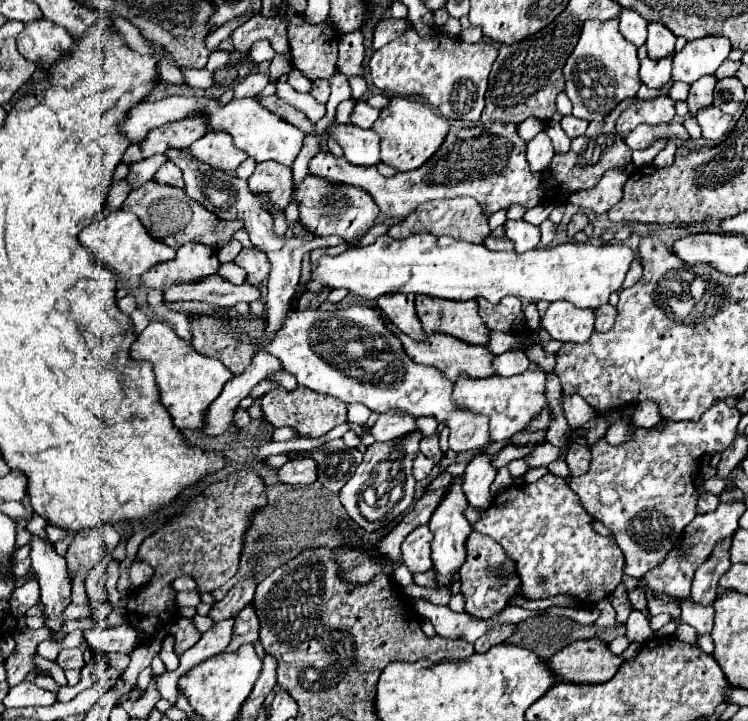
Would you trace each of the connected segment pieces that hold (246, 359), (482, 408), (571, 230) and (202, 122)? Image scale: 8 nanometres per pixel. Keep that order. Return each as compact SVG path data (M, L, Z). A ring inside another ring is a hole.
M198 313L198 315L188 315L188 321L190 321L194 349L200 351L202 355L212 355L222 359L222 363L226 363L226 367L234 375L240 375L250 365L250 359L254 357L254 343L258 343L258 339L266 329L264 319L234 319L234 317L224 319L216 315Z
M524 371L512 377L492 375L490 379L470 379L468 375L458 375L454 383L454 405L464 411L474 411L476 415L486 415L492 427L492 441L510 439L514 433L522 431L528 421L546 407L546 387L544 371Z
M576 213L576 215L572 217L572 221L568 223L568 229L566 229L566 231L568 231L570 237L574 237L574 233L580 231L580 229L584 229L588 223L590 223L590 219L588 219L586 213Z
M192 115L188 119L166 123L162 127L156 127L154 131L150 131L150 135L144 141L140 141L142 155L152 157L156 153L164 153L168 147L186 149L196 139L200 139L206 131L208 131L206 119L202 119L202 115Z

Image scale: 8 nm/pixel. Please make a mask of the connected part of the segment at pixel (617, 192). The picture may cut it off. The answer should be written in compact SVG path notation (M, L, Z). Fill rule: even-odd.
M610 169L592 189L572 193L568 197L568 203L590 209L594 213L606 213L612 205L616 205L622 199L622 187L628 181L628 175L628 169Z

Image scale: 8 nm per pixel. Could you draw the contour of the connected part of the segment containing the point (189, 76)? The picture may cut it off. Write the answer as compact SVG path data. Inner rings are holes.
M180 67L180 70L185 78L186 84L191 87L197 87L205 90L215 84L213 80L213 72L208 71L206 68L192 69Z

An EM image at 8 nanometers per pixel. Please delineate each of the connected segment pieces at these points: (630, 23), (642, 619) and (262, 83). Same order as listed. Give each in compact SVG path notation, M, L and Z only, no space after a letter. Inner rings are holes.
M622 9L622 13L620 13L620 31L636 47L644 45L644 41L646 41L646 25L648 23L636 11Z
M634 609L626 621L626 637L632 643L644 643L654 635L654 631L648 625L648 617L642 615L638 609Z
M250 73L244 79L234 83L234 99L244 99L244 97L256 97L268 83L268 77L264 73Z

